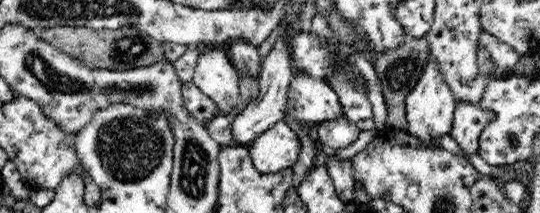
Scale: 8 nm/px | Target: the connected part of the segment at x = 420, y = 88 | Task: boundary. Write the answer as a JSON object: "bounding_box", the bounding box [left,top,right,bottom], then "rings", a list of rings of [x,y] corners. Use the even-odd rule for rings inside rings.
{"bounding_box":[405,55,456,148],"rings":[[[431,55],[427,59],[420,79],[414,86],[414,89],[406,95],[405,103],[405,115],[406,120],[408,120],[406,133],[410,133],[414,138],[422,140],[426,146],[440,148],[435,145],[436,140],[434,139],[445,133],[450,133],[456,107],[456,98],[452,95],[452,90],[446,84],[446,80],[442,78],[442,72],[440,72],[438,62],[434,56]]]}

